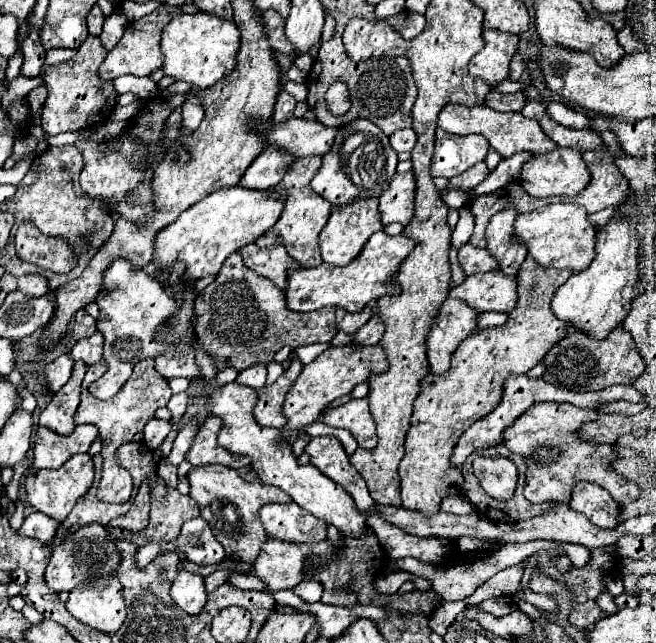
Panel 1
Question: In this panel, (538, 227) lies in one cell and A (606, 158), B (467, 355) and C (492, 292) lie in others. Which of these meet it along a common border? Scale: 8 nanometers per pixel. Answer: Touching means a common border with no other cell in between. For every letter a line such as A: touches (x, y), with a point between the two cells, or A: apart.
A: touches (582, 206)
B: touches (548, 267)
C: apart

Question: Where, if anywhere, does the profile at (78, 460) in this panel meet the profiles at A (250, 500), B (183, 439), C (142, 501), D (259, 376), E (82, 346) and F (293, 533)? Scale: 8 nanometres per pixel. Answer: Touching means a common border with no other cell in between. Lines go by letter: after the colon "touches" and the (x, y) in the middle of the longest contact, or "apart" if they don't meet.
A: apart
B: apart
C: apart
D: apart
E: apart
F: apart

